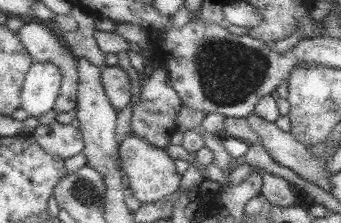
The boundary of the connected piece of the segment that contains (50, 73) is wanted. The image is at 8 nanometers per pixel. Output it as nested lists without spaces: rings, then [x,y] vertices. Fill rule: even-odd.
[[[34,62],[25,75],[21,89],[21,107],[28,117],[39,117],[53,109],[61,75],[49,62]]]

